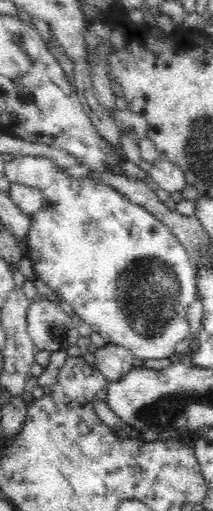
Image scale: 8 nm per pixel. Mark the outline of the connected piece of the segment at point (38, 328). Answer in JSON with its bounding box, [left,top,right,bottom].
[27,294,81,351]

